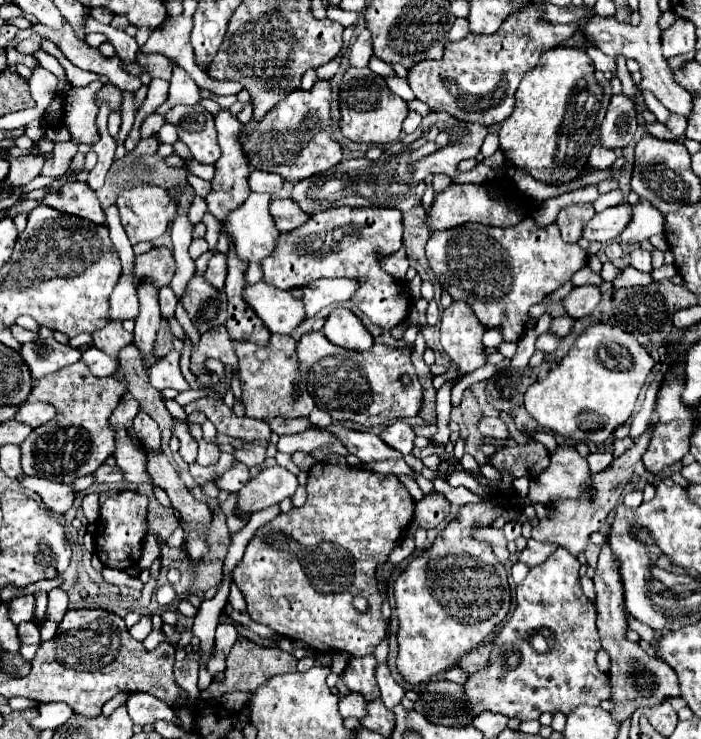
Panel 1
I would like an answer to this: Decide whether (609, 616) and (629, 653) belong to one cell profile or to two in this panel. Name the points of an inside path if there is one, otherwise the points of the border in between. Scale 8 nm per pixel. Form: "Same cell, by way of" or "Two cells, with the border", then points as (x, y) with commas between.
Same cell, by way of (618, 635)

